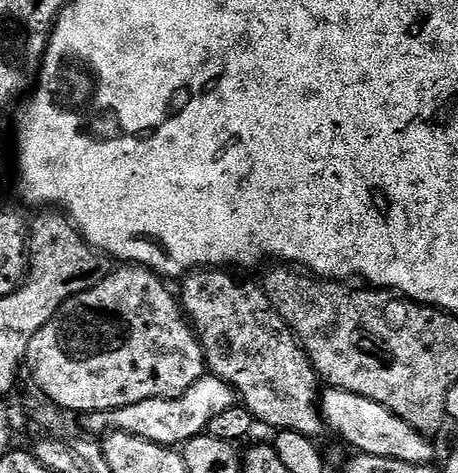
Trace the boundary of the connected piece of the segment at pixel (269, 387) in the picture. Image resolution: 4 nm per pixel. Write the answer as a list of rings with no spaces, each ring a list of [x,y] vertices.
[[[200,268],[187,272],[181,281],[183,284],[180,303],[185,315],[200,333],[209,375],[219,376],[230,385],[237,399],[254,415],[259,425],[267,424],[270,430],[287,428],[311,438],[318,438],[324,432],[318,373],[310,367],[310,359],[306,357],[306,351],[299,344],[294,331],[283,322],[278,311],[270,307],[261,287],[257,283],[241,284],[233,275],[237,276],[233,271],[221,268]]]

